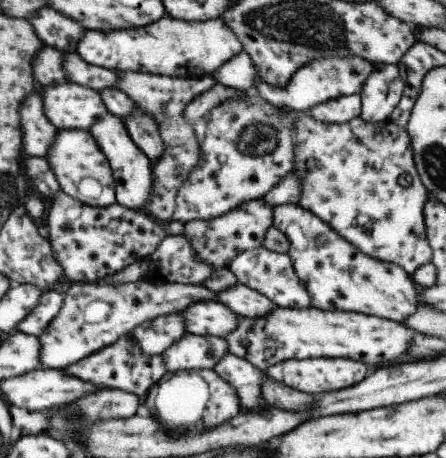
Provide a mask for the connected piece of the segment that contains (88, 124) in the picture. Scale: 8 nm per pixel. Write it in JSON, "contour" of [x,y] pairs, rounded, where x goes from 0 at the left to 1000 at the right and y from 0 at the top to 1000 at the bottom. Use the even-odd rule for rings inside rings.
{"contour":[[[157,179],[105,190],[96,203],[101,251],[132,282],[202,286],[222,260],[244,249],[222,199]]]}

